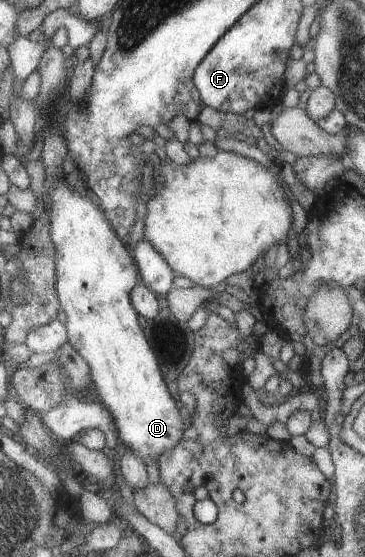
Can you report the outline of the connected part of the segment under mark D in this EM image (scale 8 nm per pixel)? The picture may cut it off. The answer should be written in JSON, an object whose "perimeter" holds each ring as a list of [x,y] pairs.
{"perimeter":[[[64,180],[53,182],[48,191],[52,207],[47,211],[50,220],[50,240],[55,247],[55,292],[65,313],[67,341],[87,360],[94,397],[111,413],[118,439],[146,465],[164,452],[170,451],[182,435],[180,404],[175,402],[162,379],[155,355],[138,325],[138,314],[132,307],[129,291],[140,281],[130,254],[131,249],[115,234],[104,212],[92,203],[90,194],[80,197],[70,191]]]}

